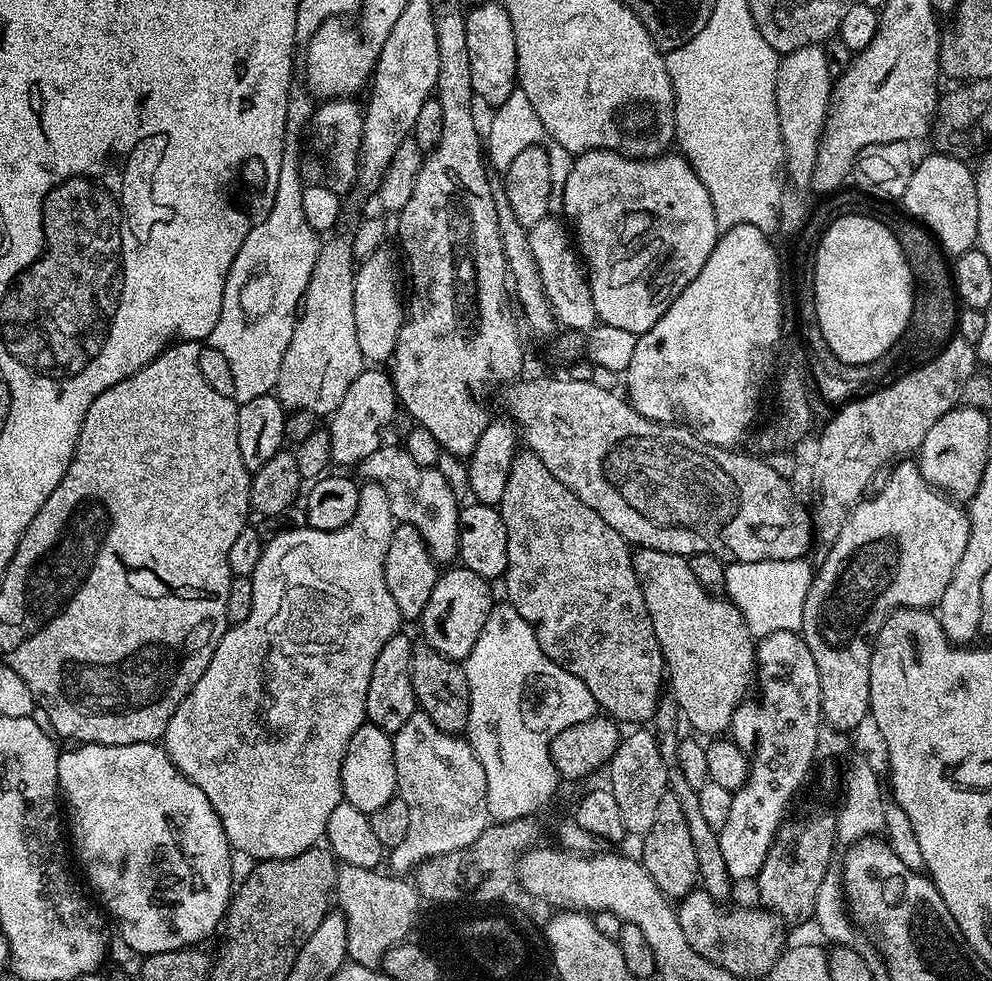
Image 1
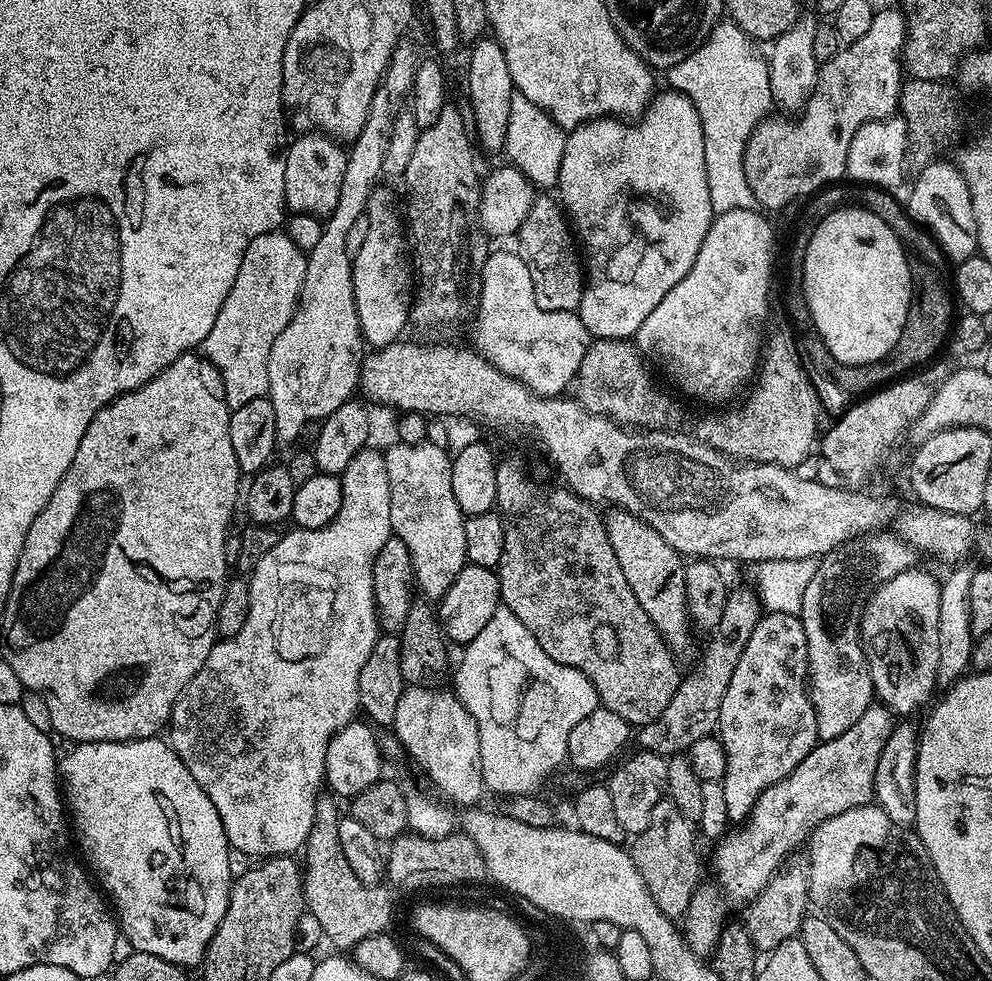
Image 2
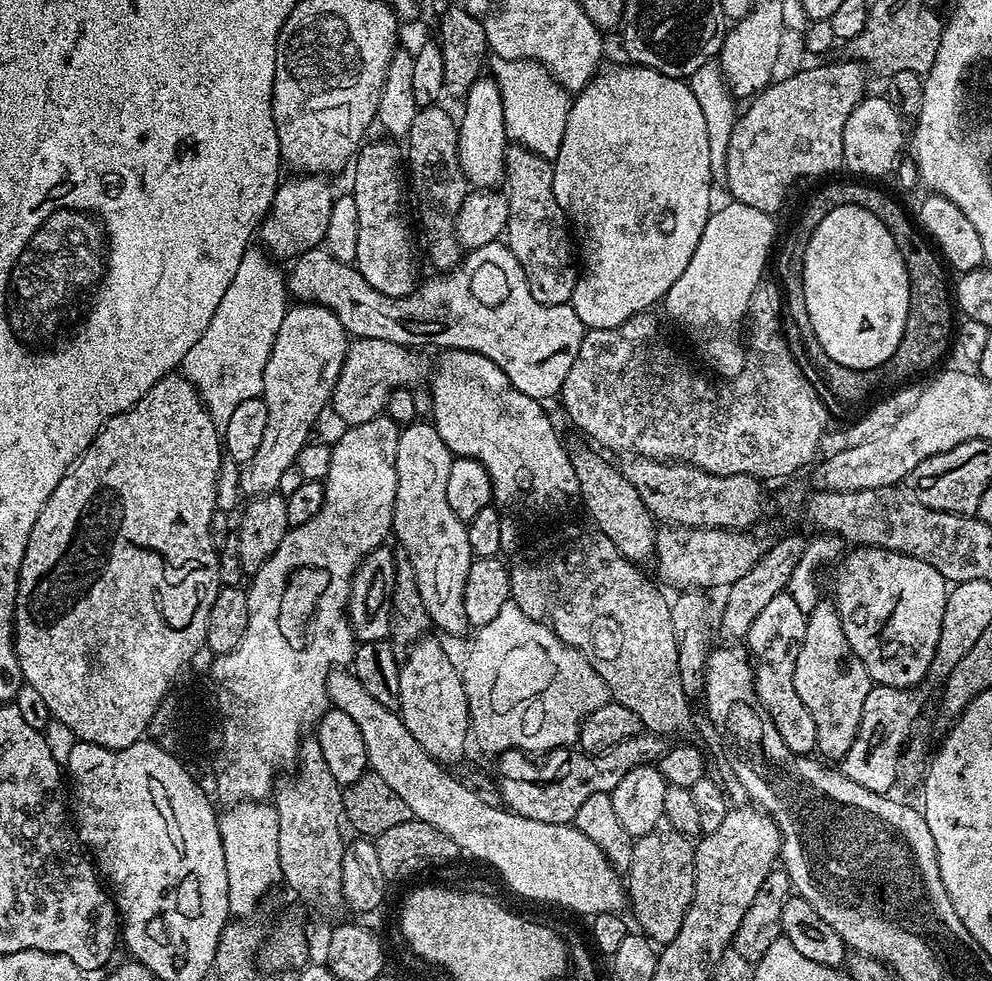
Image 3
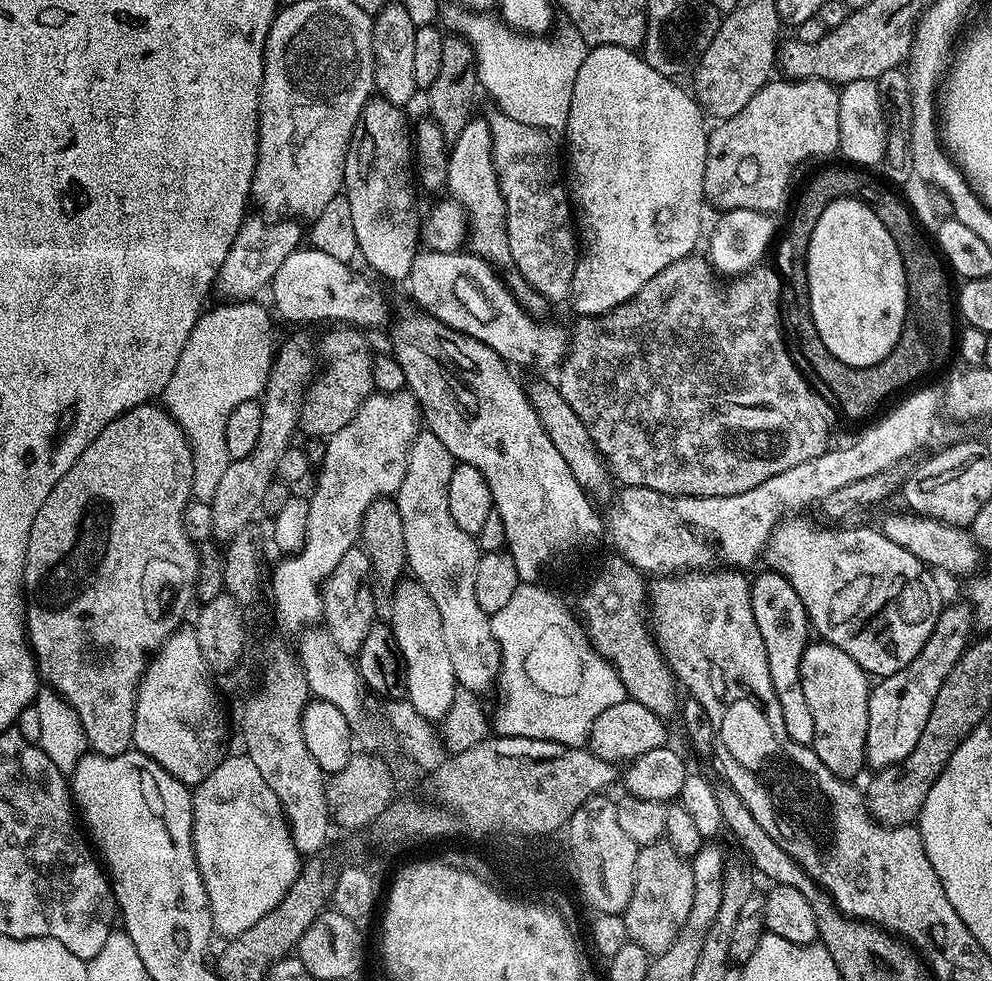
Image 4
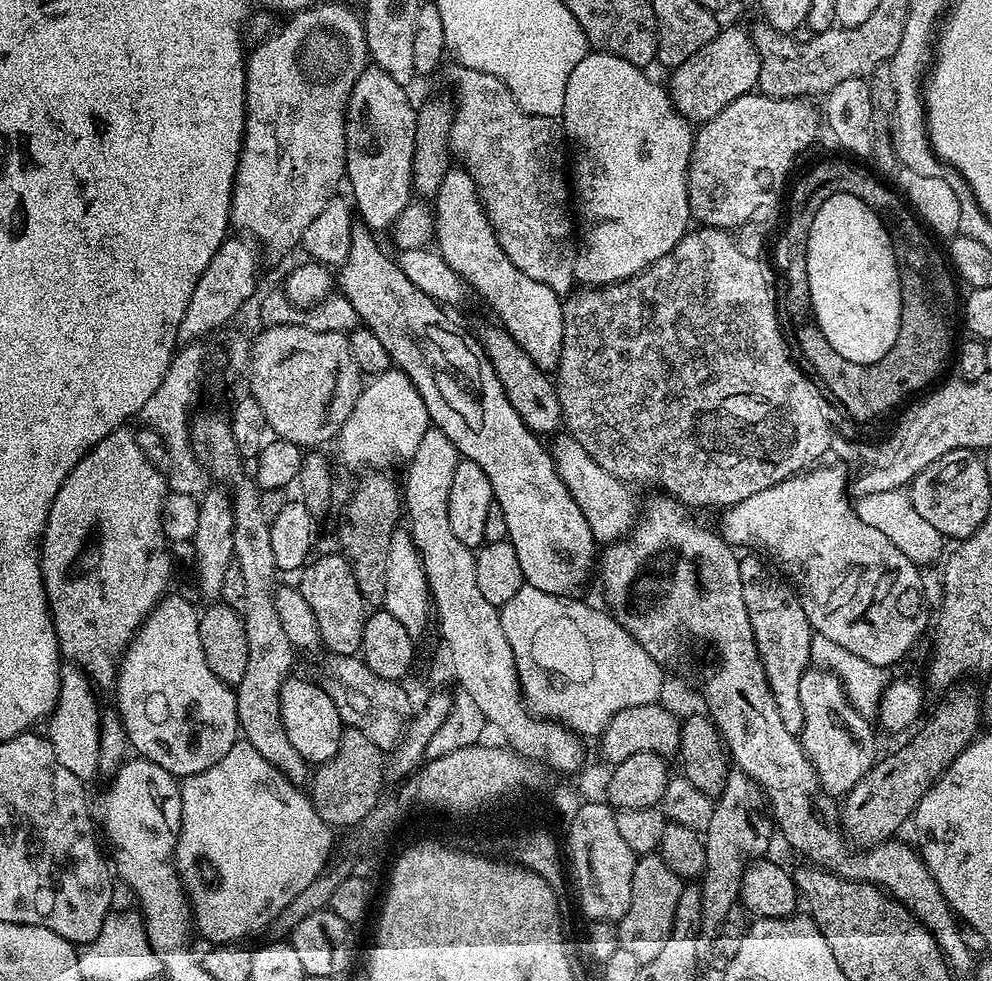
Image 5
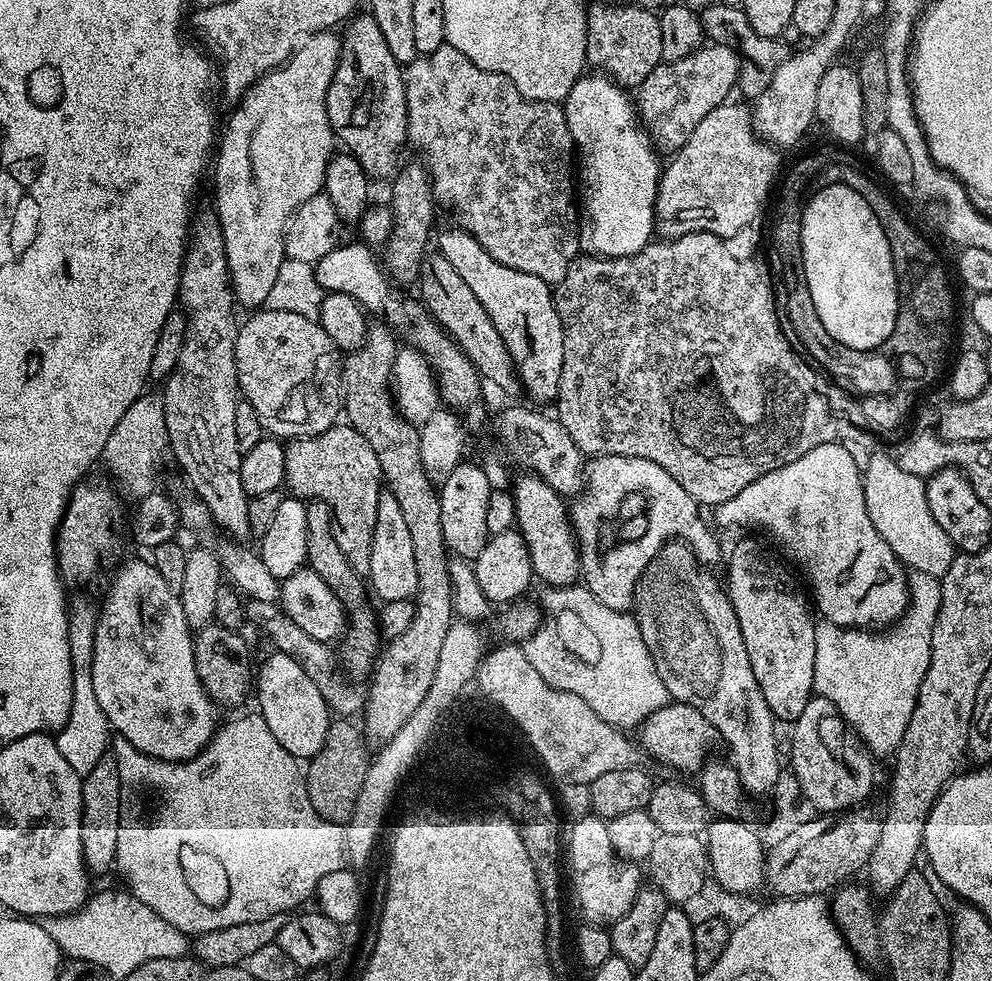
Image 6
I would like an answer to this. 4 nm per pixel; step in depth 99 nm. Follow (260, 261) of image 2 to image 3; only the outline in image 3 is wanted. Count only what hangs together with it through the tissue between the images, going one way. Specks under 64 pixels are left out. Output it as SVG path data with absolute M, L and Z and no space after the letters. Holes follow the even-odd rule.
M249 246L242 254L242 262L238 262L234 282L230 282L222 302L218 302L218 310L214 310L214 318L210 318L206 334L186 350L182 375L194 386L210 418L221 430L230 422L238 402L264 395L266 362L278 338L278 326L282 326L282 318L290 307L285 269L275 266L280 267L267 251Z

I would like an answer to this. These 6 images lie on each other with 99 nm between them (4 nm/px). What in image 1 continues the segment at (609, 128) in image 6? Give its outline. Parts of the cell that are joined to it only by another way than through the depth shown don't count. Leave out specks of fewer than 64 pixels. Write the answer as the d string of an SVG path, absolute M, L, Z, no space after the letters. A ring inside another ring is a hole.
M595 148L589 152L579 153L573 159L576 161L573 162L568 176L563 177L562 199L564 199L565 212L563 215L570 221L570 228L574 233L575 243L578 245L579 255L586 265L588 285L592 288L594 310L600 324L609 324L618 330L630 330L637 334L650 330L654 326L654 322L658 322L658 318L662 318L662 314L674 302L674 298L678 298L678 294L682 294L682 290L686 290L686 286L690 286L690 282L694 282L694 278L698 278L698 270L702 270L702 266L706 266L706 258L710 258L710 250L714 250L716 241L720 238L722 230L714 218L710 196L706 194L702 182L697 178L696 171L690 167L683 155L672 155L665 154L654 156L650 160L638 160L624 156L620 152L612 152L609 148Z

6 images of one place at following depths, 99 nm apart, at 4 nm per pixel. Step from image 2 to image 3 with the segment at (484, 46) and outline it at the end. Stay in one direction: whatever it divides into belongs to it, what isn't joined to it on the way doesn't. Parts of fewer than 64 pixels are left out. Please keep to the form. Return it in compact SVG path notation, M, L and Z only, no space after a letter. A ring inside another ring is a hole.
M481 75L462 98L464 113L458 116L458 158L462 174L476 190L496 190L505 183L504 159L510 147L506 134L506 114L502 114L502 94L491 75Z

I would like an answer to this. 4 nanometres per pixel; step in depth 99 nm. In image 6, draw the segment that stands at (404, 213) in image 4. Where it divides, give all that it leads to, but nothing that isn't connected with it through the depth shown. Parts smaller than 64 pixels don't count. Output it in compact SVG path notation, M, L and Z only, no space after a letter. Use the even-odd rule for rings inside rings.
M371 14L353 15L343 25L340 36L340 57L330 88L326 94L326 114L330 118L333 137L345 144L347 151L362 166L369 178L376 176L395 177L400 160L400 147L405 147L408 139L408 119L406 118L406 92L402 65L390 54L378 24Z

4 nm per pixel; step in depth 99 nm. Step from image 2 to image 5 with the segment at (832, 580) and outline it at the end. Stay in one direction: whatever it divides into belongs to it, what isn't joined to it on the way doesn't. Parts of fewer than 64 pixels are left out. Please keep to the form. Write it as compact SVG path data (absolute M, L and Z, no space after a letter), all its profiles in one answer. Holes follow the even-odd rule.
M809 667L808 671L802 674L802 682L798 682L798 691L804 707L804 725L798 737L800 745L803 746L808 761L814 766L825 792L846 794L872 769L872 765L878 759L876 736L872 733L873 721L869 717L863 716L852 705L840 679L826 668Z

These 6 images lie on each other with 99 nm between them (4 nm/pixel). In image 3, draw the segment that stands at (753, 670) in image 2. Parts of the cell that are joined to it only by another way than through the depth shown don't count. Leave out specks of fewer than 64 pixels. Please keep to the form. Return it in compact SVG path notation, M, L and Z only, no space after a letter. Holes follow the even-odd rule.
M785 590L763 607L746 637L746 647L758 661L754 668L758 698L764 703L778 734L782 734L782 742L786 742L788 749L797 756L806 756L817 751L814 718L806 702L798 698L798 690L794 690L794 662L806 638L807 625L808 614L802 612L791 594Z

